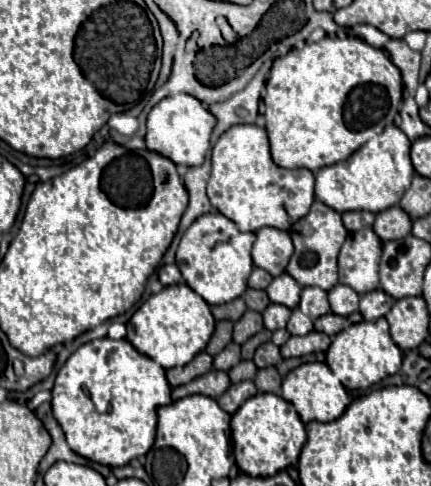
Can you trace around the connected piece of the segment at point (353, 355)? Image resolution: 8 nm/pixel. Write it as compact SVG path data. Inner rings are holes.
M379 318L373 322L363 320L357 324L351 324L349 328L345 328L343 332L339 332L333 338L333 342L327 350L327 364L329 364L331 372L349 390L369 388L369 386L377 384L379 380L383 380L385 376L395 374L401 368L401 358L403 358L403 352L393 342L393 338L389 334L389 324L385 318Z

